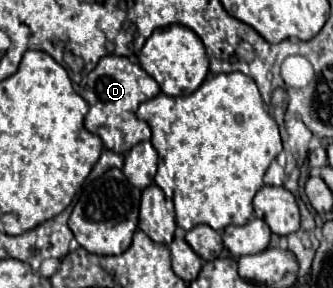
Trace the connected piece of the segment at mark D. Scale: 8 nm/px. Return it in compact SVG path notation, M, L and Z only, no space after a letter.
M115 54L103 56L99 64L79 82L79 94L89 104L89 112L85 116L85 128L97 134L103 140L105 148L117 154L125 154L135 144L151 138L151 128L145 120L137 118L137 108L139 104L151 100L159 92L161 92L159 84L151 76L147 76L147 72L143 72L139 64L133 64L129 62L129 58Z

